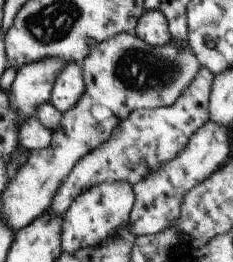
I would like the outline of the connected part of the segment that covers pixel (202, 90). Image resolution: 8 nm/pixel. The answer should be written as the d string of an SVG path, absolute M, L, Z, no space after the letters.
M201 67L173 104L152 109L132 110L111 131L109 138L82 156L59 185L50 202L50 213L61 215L77 195L104 182L126 182L133 186L161 164L175 158L189 137L208 121L208 98L214 74Z

